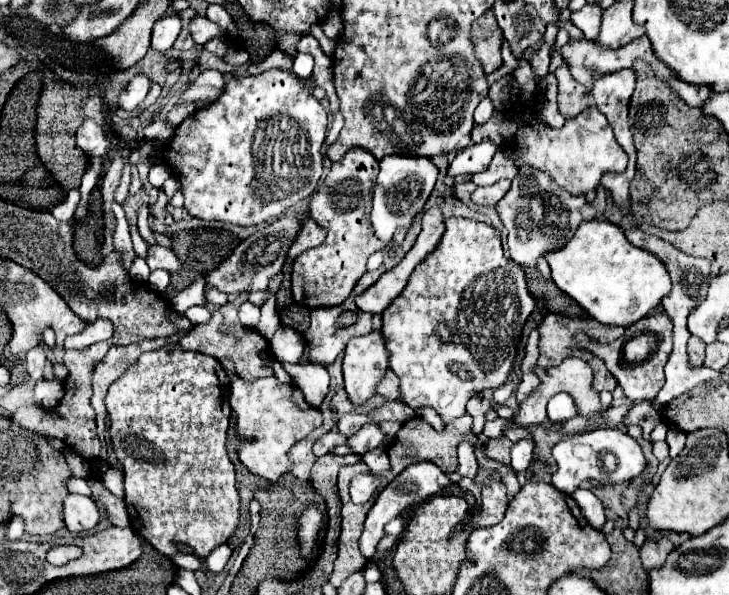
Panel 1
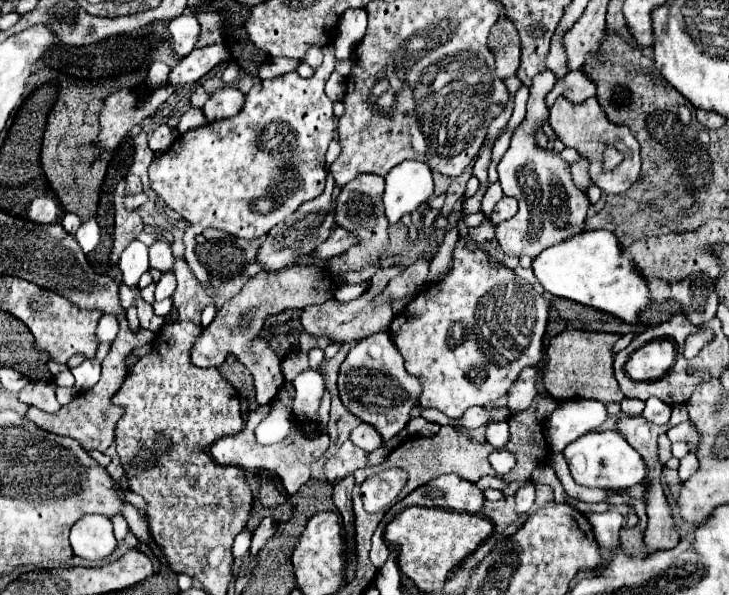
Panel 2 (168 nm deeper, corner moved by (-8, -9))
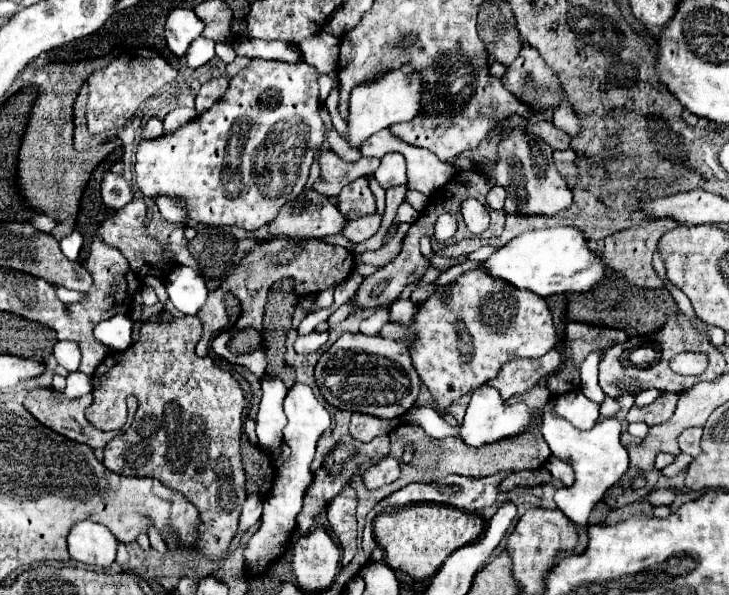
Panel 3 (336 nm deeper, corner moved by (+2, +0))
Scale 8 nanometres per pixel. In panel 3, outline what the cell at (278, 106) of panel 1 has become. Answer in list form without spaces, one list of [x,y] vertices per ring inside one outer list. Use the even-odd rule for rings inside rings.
[[[254,58],[244,70],[240,70],[234,78],[230,78],[230,86],[226,90],[226,94],[206,112],[198,114],[194,120],[190,120],[188,124],[184,124],[182,128],[178,128],[172,134],[164,134],[156,140],[142,140],[138,150],[136,150],[136,182],[138,188],[144,196],[172,196],[180,202],[184,202],[184,208],[188,210],[188,218],[200,224],[208,224],[208,226],[238,226],[244,230],[258,230],[264,224],[272,222],[278,216],[278,210],[294,200],[306,186],[308,180],[308,172],[310,166],[314,162],[314,156],[318,152],[318,148],[324,142],[324,122],[320,116],[320,106],[318,106],[318,72],[316,68],[304,64],[304,62],[296,62],[296,64],[288,64],[288,62],[280,62],[280,60],[262,60],[262,58]]]

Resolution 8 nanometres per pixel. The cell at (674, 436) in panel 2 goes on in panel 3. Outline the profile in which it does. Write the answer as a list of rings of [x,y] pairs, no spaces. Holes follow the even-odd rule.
[[[686,428],[678,438],[680,450],[690,456],[698,456],[700,454],[700,438],[702,438],[702,428]]]

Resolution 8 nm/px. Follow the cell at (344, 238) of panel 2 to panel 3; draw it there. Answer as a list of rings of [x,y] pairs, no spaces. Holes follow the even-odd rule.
[[[372,214],[372,216],[364,216],[360,220],[348,220],[342,234],[358,244],[358,242],[372,238],[378,232],[378,228],[380,228],[380,216]]]

